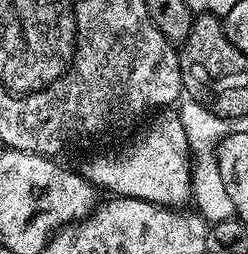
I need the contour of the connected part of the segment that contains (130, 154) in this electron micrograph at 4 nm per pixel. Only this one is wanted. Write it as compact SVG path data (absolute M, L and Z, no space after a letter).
M161 110L153 118L118 156L91 161L87 179L94 188L106 188L114 197L130 196L143 202L180 209L190 203L193 195L193 169L187 134L176 111Z

